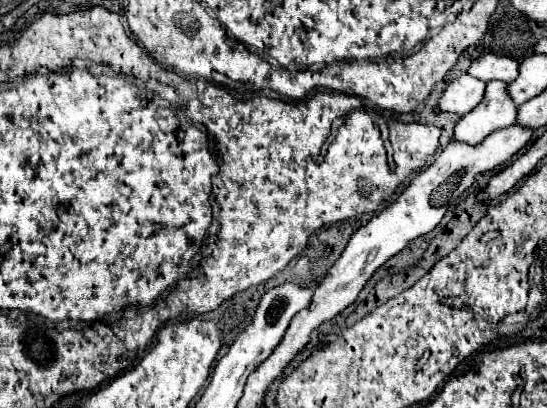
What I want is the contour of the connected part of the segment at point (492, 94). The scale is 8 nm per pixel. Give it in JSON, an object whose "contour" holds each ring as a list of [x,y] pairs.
{"contour":[[[487,82],[485,98],[479,102],[477,108],[473,108],[469,114],[461,116],[455,124],[453,142],[465,142],[465,144],[481,144],[485,136],[499,128],[507,128],[515,122],[517,106],[507,94],[505,82]]]}

